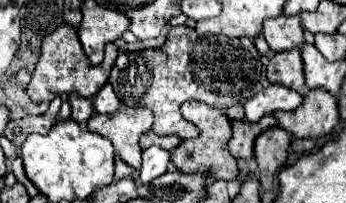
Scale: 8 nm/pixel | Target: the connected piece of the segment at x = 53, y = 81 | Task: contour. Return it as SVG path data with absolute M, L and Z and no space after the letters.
M61 25L43 39L41 55L39 55L37 67L33 71L33 79L27 87L27 93L31 95L31 101L35 101L35 103L51 103L55 97L59 97L63 93L71 93L71 91L77 91L83 97L93 97L107 83L107 77L117 59L117 53L119 51L117 51L115 43L107 43L103 63L91 65L79 43L77 29L73 25Z

